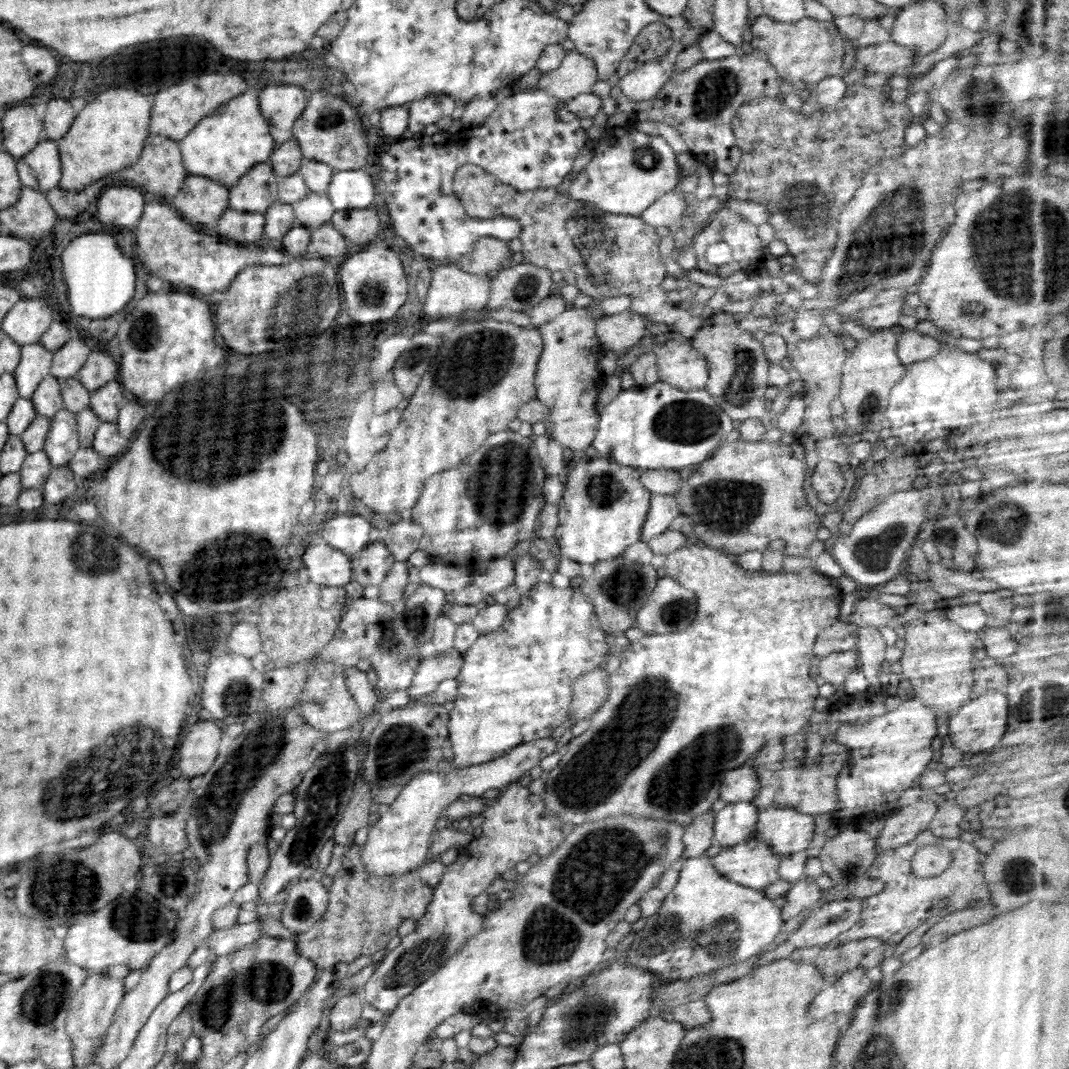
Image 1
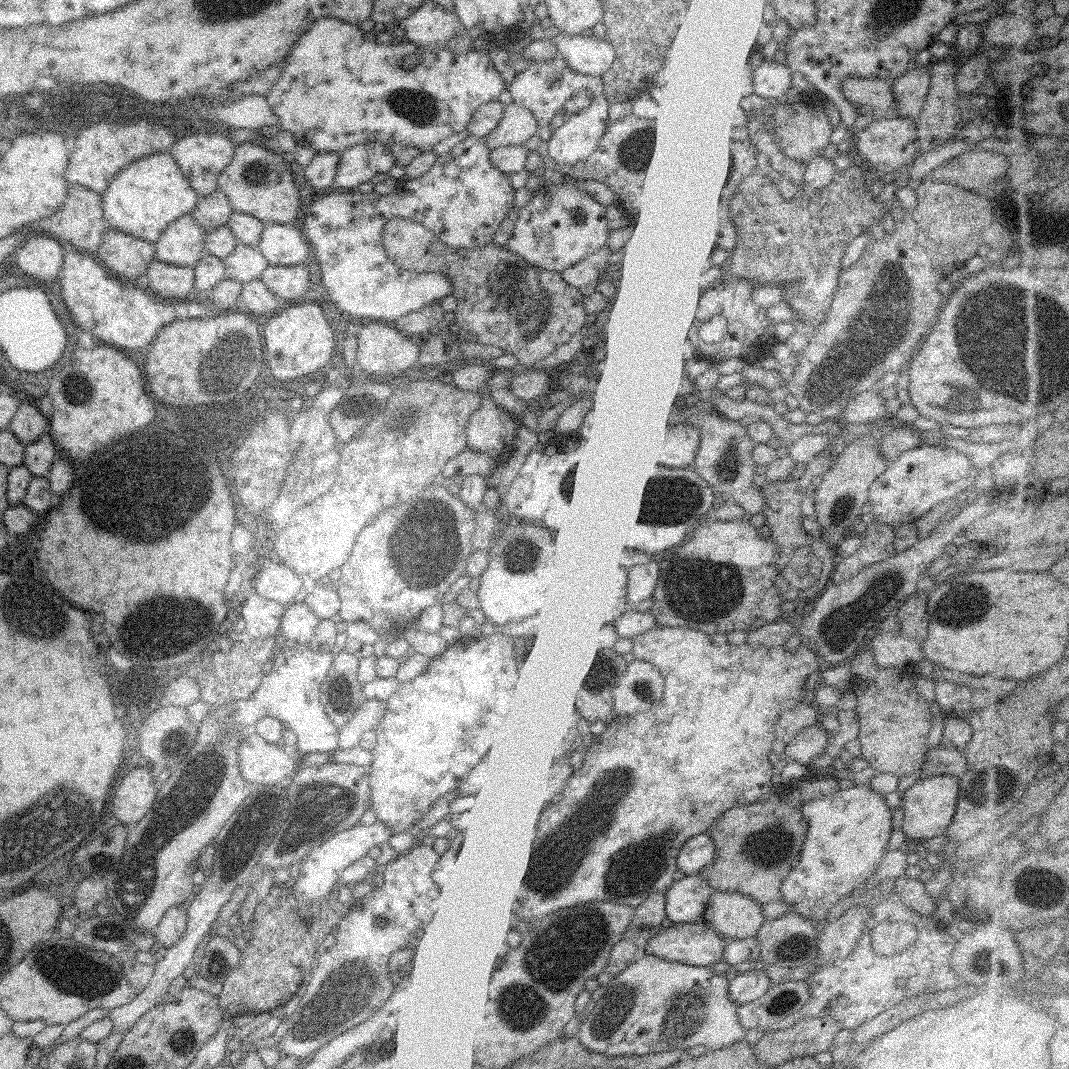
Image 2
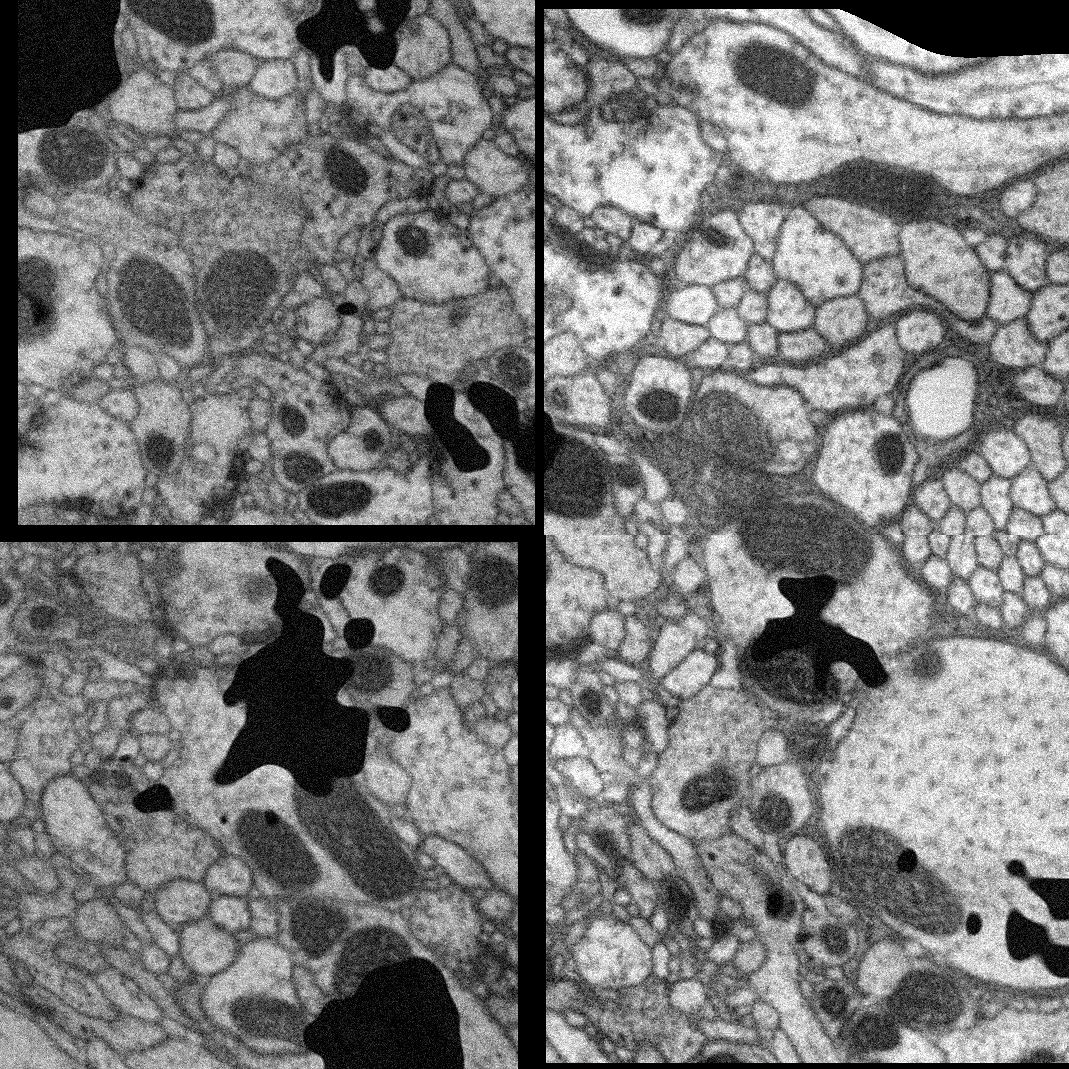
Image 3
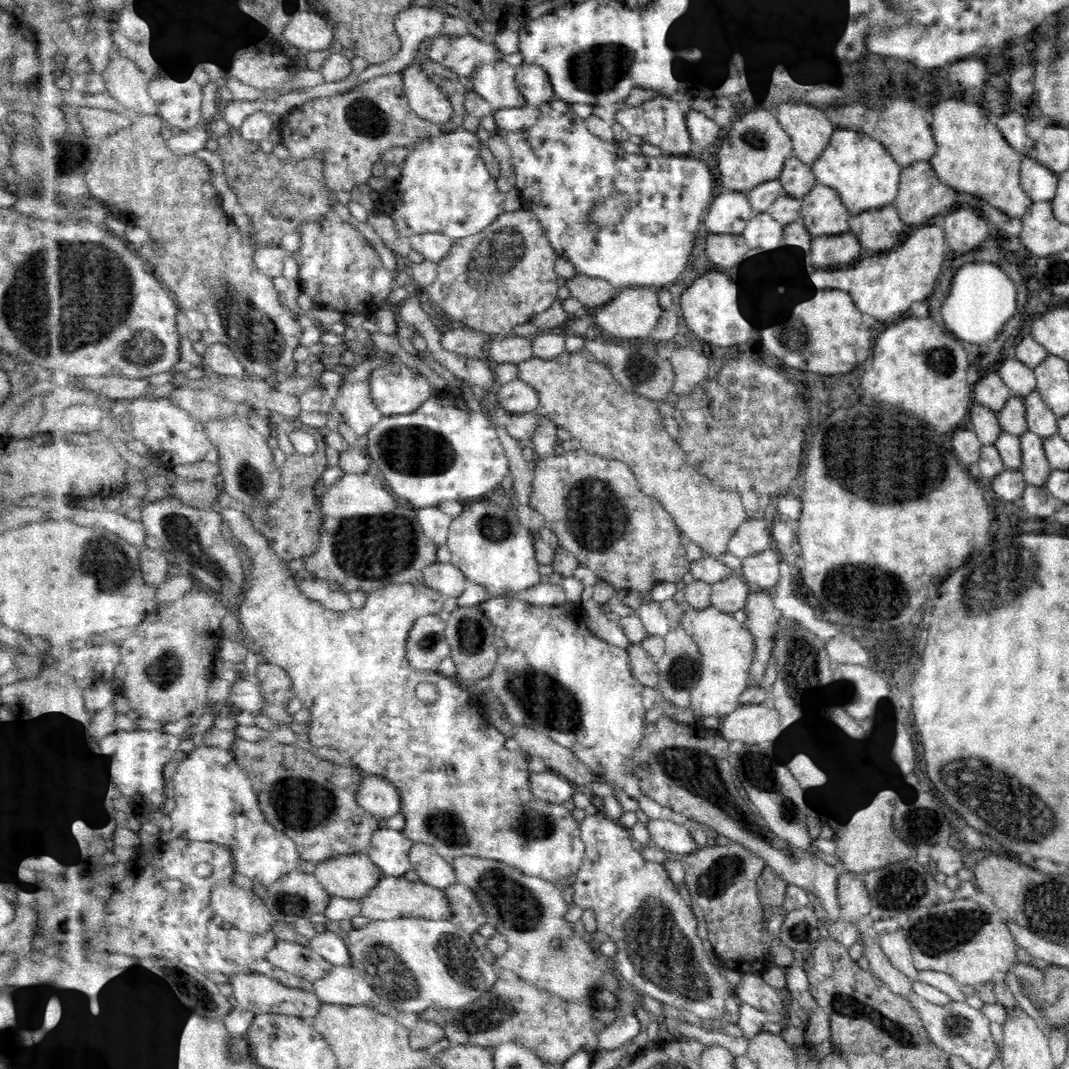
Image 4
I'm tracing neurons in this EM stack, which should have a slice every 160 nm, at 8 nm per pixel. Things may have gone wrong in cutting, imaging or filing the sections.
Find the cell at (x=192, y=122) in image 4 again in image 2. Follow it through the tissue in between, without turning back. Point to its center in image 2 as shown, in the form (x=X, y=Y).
(x=889, y=146)

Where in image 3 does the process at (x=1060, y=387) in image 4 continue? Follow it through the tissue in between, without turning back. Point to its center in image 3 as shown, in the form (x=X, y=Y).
(x=996, y=492)

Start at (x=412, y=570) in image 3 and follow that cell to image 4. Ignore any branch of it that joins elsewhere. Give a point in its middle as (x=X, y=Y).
(x=492, y=548)

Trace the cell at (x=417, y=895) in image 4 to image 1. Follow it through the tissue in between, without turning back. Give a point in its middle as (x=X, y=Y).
(x=750, y=864)

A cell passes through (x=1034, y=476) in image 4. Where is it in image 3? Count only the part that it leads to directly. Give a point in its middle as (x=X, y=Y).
(x=961, y=557)

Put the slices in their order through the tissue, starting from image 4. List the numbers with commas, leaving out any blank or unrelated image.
4, 2, 1, 3

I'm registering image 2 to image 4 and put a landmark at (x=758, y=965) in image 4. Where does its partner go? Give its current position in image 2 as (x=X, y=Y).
(x=261, y=1001)

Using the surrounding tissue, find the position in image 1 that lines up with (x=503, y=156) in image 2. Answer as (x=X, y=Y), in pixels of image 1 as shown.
(x=570, y=97)

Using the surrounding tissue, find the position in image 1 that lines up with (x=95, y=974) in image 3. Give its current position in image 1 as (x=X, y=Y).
(x=873, y=895)

